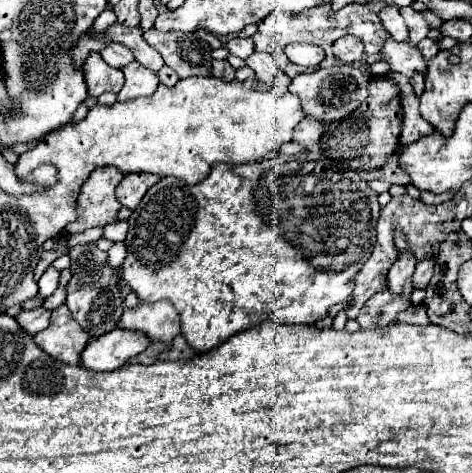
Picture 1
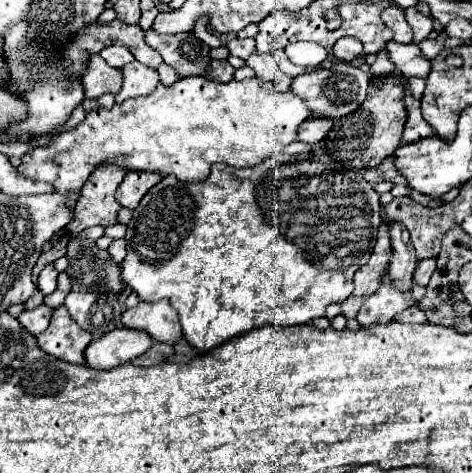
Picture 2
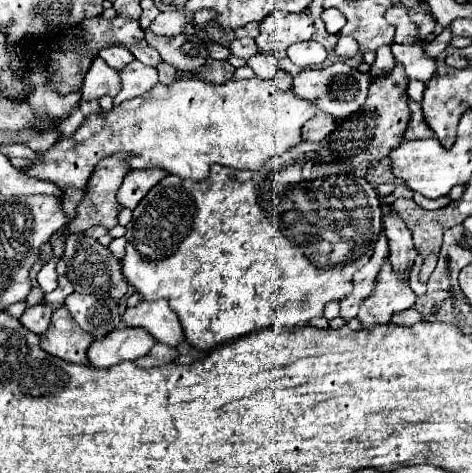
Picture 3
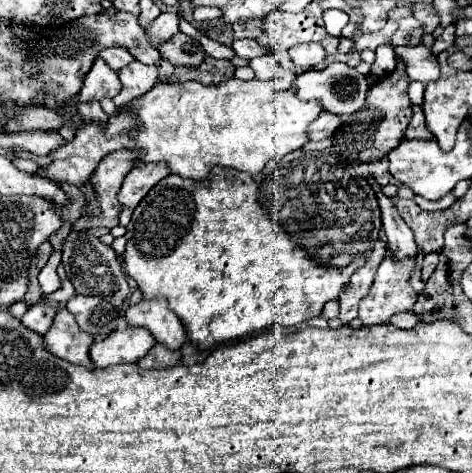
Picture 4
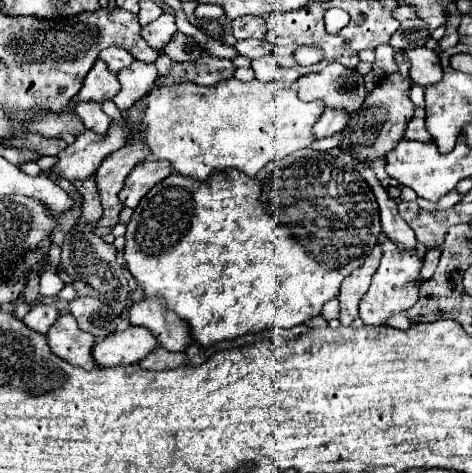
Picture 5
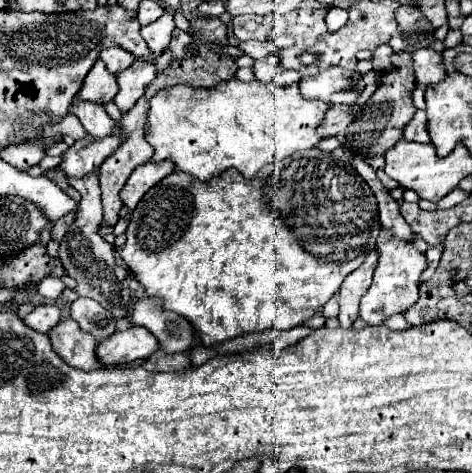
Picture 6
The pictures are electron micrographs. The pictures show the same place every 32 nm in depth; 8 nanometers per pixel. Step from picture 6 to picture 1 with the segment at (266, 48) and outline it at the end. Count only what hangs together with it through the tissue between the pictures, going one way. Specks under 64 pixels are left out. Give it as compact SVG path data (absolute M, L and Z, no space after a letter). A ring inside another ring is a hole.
M232 38L232 40L228 40L226 48L230 50L232 56L246 60L254 52L254 40L252 38Z

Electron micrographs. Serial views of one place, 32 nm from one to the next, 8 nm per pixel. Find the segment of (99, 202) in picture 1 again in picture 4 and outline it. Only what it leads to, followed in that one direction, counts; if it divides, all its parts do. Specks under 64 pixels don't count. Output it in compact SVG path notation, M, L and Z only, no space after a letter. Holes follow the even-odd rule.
M120 150L120 152L106 156L100 162L96 172L92 174L92 184L94 184L102 214L100 216L86 216L82 210L82 218L72 228L94 228L94 226L114 228L118 224L118 214L122 210L122 204L118 202L116 194L126 178L126 174L134 168L132 160L136 160L136 156L140 156L140 152Z

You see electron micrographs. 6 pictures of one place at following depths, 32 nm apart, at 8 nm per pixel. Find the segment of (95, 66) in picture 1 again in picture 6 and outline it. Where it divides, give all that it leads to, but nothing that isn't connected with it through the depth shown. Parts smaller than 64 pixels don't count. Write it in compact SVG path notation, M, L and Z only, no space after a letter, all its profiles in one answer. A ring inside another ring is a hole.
M96 60L94 68L88 72L88 76L86 76L84 84L82 84L82 90L78 92L78 98L88 100L88 102L106 104L116 94L118 94L116 76L104 68L102 60Z

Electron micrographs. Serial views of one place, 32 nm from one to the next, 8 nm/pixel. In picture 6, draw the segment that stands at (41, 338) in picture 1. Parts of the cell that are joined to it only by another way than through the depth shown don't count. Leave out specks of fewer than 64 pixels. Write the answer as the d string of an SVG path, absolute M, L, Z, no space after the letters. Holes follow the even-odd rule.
M72 318L60 320L58 326L54 326L48 332L52 340L54 352L70 366L78 370L96 370L102 368L98 356L96 356L96 346L98 340L86 332L82 332Z

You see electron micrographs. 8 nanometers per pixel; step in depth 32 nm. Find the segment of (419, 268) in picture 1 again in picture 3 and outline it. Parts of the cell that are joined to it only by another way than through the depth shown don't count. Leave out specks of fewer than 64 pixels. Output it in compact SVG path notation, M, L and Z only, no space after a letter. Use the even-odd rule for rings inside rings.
M432 254L432 256L428 256L428 258L424 258L424 264L422 264L422 268L420 268L420 282L428 282L428 276L434 272L434 268L436 268L436 262L438 262L438 256L436 254Z

